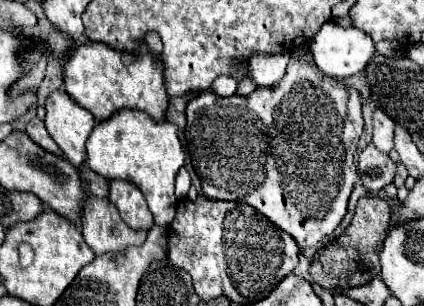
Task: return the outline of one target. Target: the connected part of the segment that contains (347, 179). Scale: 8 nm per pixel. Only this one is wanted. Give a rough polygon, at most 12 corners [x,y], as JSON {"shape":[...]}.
{"shape":[[308,44],[248,96],[208,90],[186,142],[208,198],[300,250],[358,178],[358,90]]}

